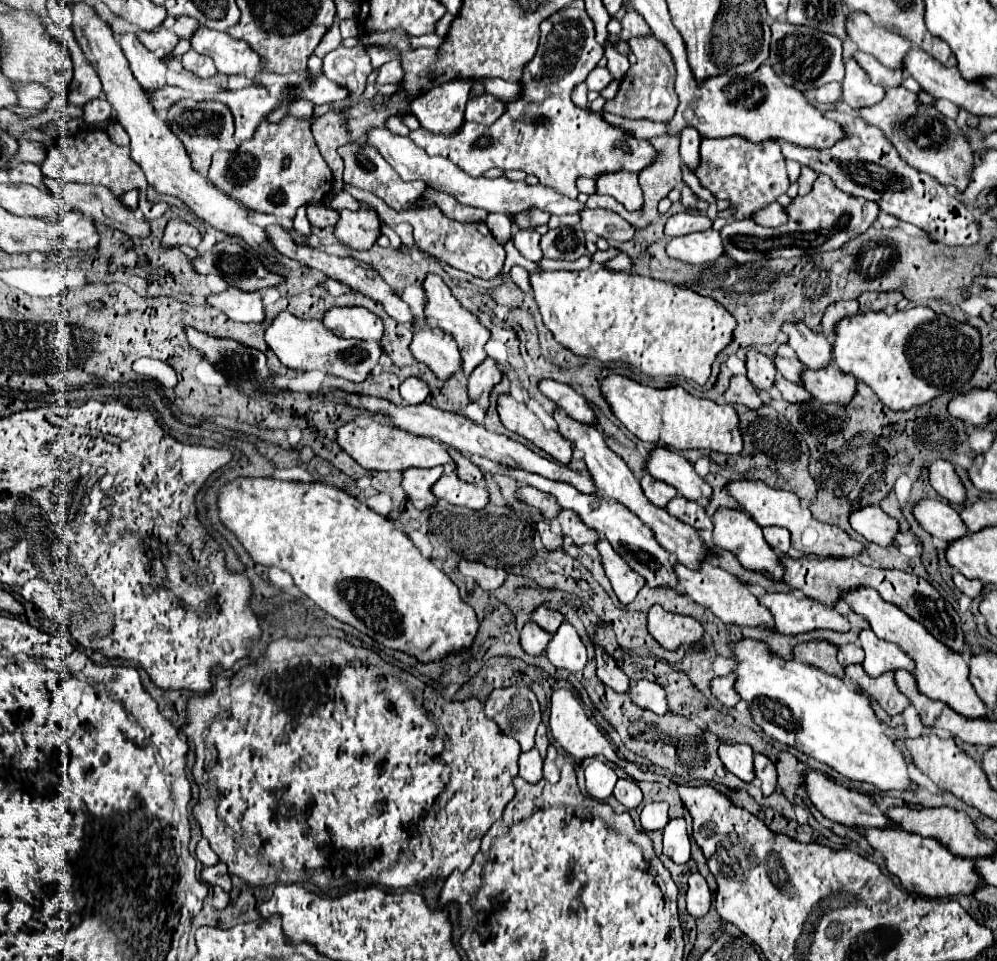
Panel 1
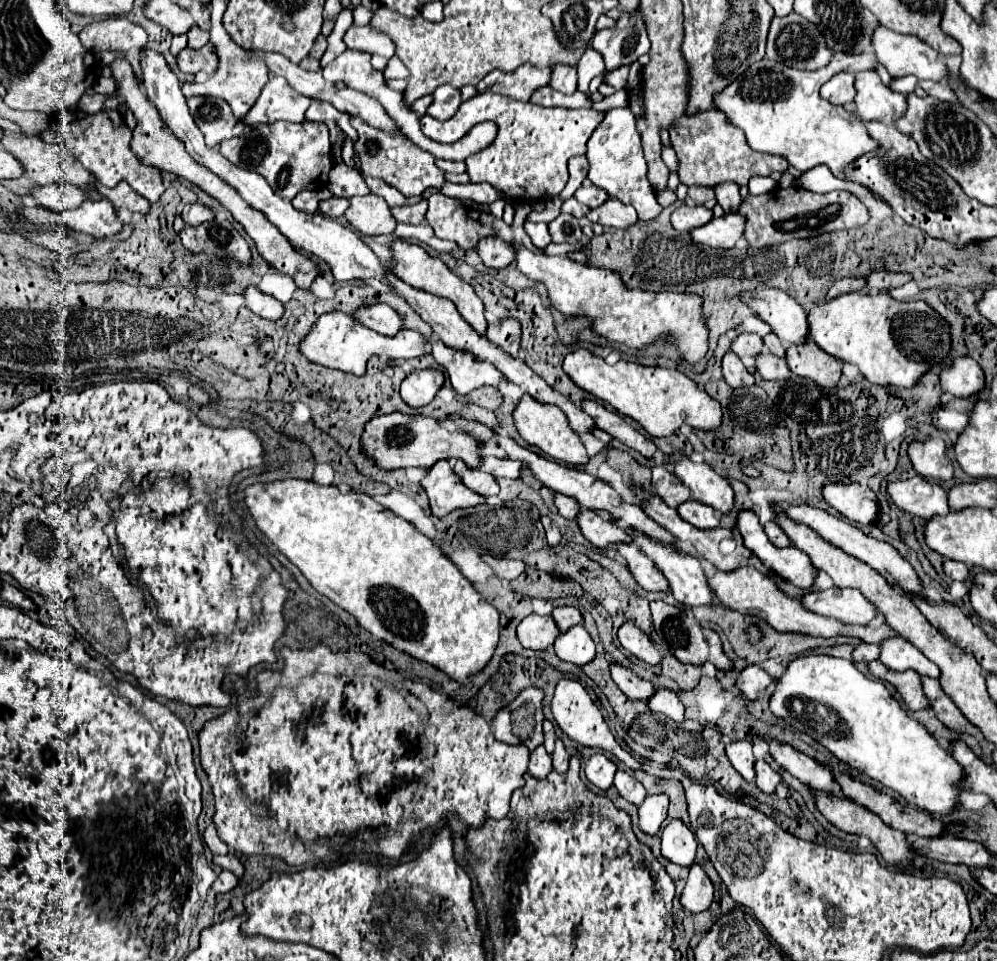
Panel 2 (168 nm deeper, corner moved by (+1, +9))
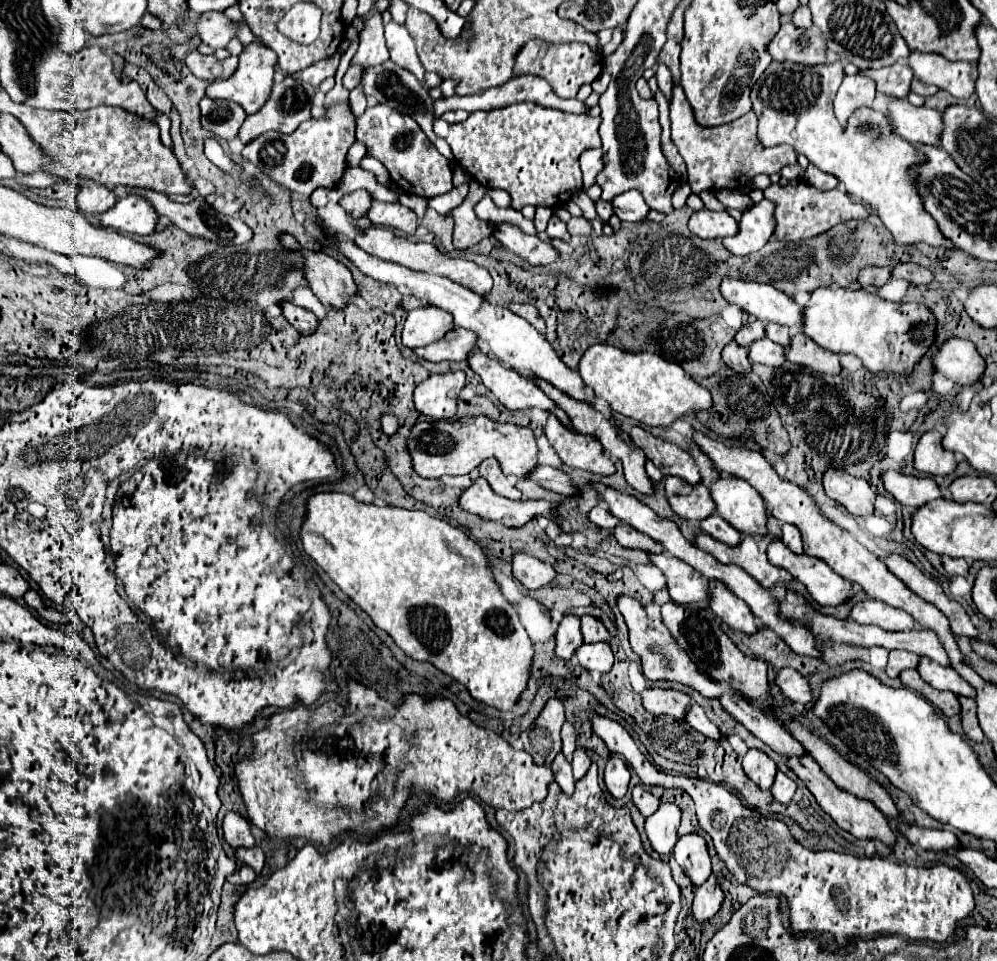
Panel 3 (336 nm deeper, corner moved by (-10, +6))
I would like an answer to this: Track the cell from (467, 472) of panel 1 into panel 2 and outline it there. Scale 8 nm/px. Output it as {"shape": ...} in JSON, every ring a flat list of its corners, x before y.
{"shape":[[484,457,480,471,486,471,494,477,506,477,506,479,520,479,522,463,512,459,498,459,498,457]]}

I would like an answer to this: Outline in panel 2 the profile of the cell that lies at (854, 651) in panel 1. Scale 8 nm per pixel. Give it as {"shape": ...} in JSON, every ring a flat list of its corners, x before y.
{"shape":[[860,643,860,645,854,649,854,659,856,659,856,661,870,663,870,661,878,659,878,653,880,653,880,645,868,645,868,643]]}

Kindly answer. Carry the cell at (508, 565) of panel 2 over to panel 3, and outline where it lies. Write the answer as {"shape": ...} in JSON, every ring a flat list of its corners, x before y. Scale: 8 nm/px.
{"shape":[[515,554,511,558,511,564,513,564,513,576,529,590,547,586,555,578,555,570,551,564,545,564,527,554]]}

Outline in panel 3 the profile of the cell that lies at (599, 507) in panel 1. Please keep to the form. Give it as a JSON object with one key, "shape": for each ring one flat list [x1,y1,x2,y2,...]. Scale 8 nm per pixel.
{"shape":[[719,580,709,582,709,608,737,632,753,634,757,630,757,620,749,606,733,596,733,592]]}

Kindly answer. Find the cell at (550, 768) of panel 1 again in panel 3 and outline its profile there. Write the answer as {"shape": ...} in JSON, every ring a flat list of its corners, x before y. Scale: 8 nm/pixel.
{"shape":[[577,748,575,754,573,754,573,762,571,762,571,766,573,766,573,776,575,776,577,780,583,778,585,772,589,770,589,764,591,764,591,760,589,760,589,756,585,754,585,750,583,750,583,748]]}

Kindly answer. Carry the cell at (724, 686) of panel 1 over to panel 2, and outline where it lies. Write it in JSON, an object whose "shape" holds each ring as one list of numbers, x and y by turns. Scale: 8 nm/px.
{"shape":[[748,665,738,679,738,689,748,697,748,699,758,699,758,693,764,691,768,685,772,685,776,681,774,675,766,673,762,667,758,665]]}

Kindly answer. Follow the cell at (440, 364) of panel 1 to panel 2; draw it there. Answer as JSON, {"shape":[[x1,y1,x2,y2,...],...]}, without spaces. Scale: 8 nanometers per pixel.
{"shape":[[442,341,432,345,432,355,438,361,438,365,446,367,446,373,450,375,454,391,462,395,484,385,498,387,500,381,504,379,504,375,494,365,476,361,474,357,470,357,470,353,450,349]]}

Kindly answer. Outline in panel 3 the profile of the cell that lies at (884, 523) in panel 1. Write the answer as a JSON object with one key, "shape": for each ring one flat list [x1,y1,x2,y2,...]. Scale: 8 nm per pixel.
{"shape":[[827,470,823,476,825,494,845,506,853,516,869,518,875,512,875,490,867,480,853,478,845,470]]}

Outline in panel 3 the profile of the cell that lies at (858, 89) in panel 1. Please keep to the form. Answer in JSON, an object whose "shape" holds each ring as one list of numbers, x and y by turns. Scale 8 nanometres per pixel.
{"shape":[[887,98,887,120,889,126,893,130,893,134,905,138,911,144,937,144,937,132,941,132,941,112,935,108,927,108,927,106,913,106,903,98]]}

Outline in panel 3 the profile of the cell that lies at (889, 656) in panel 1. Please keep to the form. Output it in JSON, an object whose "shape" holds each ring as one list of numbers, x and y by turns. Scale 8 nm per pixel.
{"shape":[[921,656,915,670,917,670,919,676,921,676,927,684,931,684,933,688,951,690,953,694,969,696,969,698,975,696,973,686,971,686,967,680,963,680,963,678,961,678,953,668,949,668,949,666,941,666,941,664,937,664,937,662]]}

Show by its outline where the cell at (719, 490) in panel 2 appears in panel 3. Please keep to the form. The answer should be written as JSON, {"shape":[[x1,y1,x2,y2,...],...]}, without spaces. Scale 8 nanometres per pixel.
{"shape":[[719,476,709,484,717,514,733,528,745,534,765,534,767,510,761,494,745,480,735,476]]}

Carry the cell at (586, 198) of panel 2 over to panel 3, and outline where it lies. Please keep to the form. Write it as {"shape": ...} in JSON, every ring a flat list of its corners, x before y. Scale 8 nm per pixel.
{"shape":[[627,190,611,200,615,216,619,216,623,222,641,222,645,220,649,208,641,200,641,194,637,190]]}

